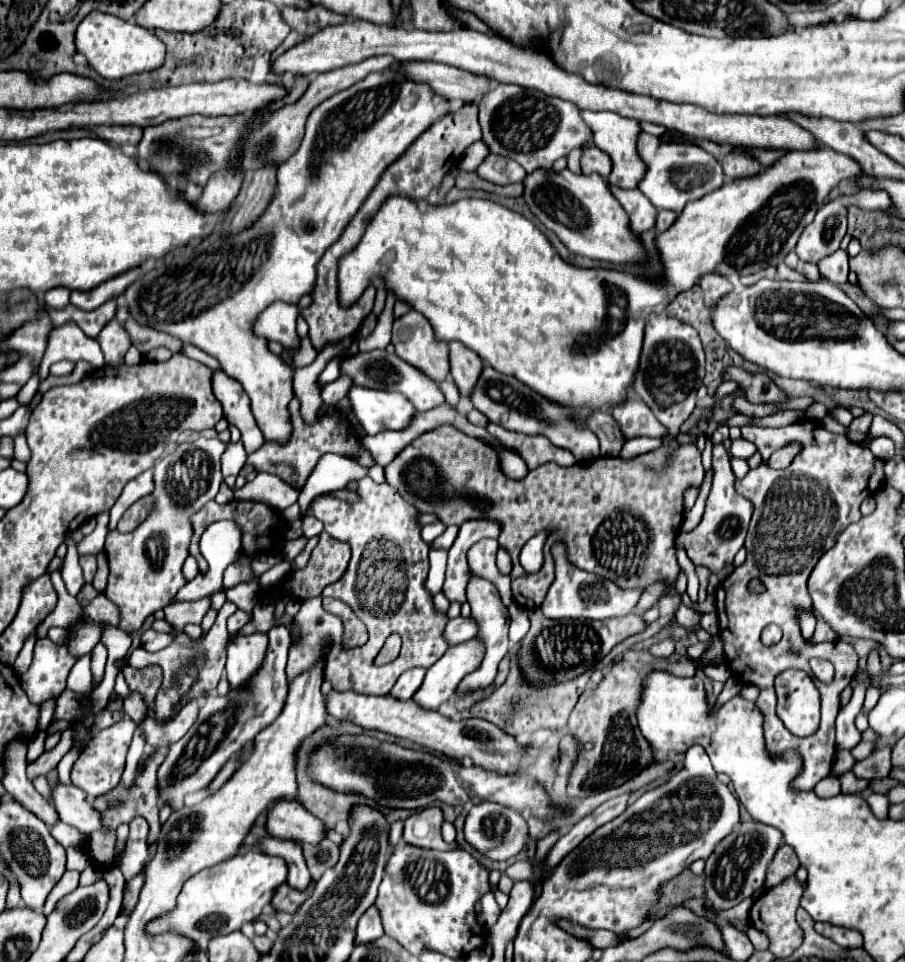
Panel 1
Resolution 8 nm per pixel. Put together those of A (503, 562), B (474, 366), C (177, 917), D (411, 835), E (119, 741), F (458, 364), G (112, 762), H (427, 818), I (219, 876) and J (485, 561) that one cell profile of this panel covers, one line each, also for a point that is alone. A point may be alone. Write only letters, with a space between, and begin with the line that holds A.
A
B F
C I
D H
E G
J

